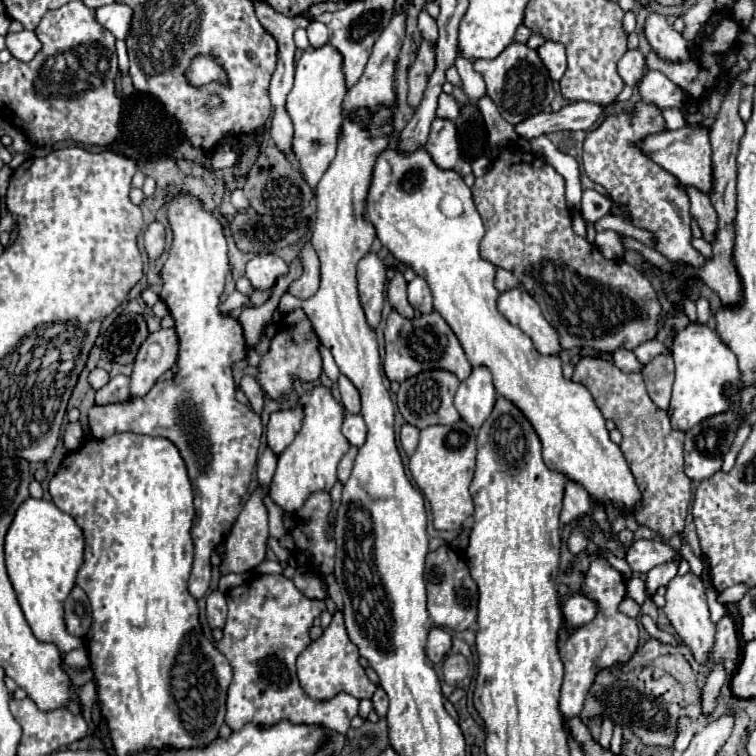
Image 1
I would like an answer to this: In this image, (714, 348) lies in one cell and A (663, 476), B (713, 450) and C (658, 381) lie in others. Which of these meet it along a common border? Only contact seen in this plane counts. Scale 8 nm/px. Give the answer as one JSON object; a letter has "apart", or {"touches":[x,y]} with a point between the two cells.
{"A":{"touches":[671,424]},"B":{"touches":[708,417]},"C":{"touches":[673,380]}}

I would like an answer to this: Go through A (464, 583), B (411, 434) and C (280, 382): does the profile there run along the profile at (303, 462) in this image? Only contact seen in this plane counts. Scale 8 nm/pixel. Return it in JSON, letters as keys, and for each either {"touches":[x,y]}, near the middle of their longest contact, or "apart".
{"A":"apart","B":"apart","C":{"touches":[292,379]}}

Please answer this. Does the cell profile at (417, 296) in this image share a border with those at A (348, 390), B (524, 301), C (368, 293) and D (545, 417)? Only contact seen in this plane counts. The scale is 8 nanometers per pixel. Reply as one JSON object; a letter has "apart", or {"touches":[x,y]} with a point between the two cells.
{"A":"apart","B":"apart","C":"apart","D":{"touches":[429,289]}}

